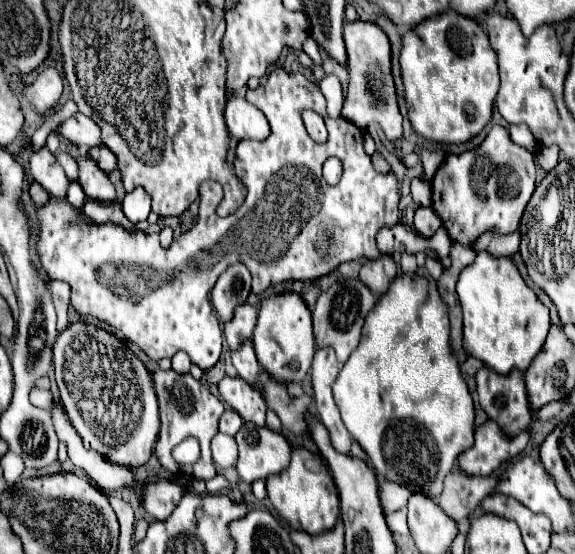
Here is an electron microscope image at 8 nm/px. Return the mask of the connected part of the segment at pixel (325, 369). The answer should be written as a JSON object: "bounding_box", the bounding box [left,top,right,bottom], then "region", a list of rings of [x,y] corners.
{"bounding_box":[312,348,352,454],"region":[[[318,348],[312,360],[312,386],[314,386],[314,406],[322,424],[330,432],[334,448],[342,454],[348,454],[352,436],[344,428],[340,412],[332,398],[332,384],[340,372],[340,364],[332,348]]]}

